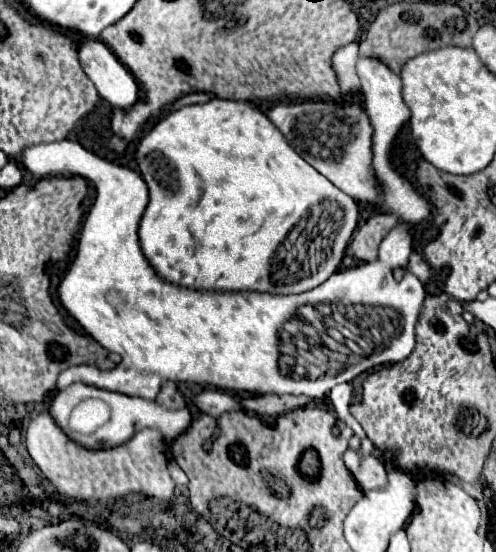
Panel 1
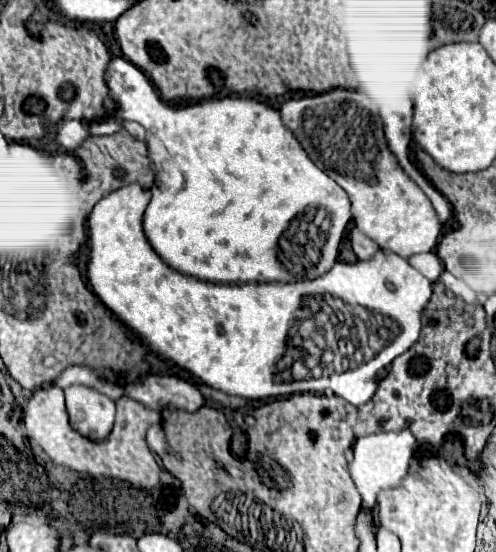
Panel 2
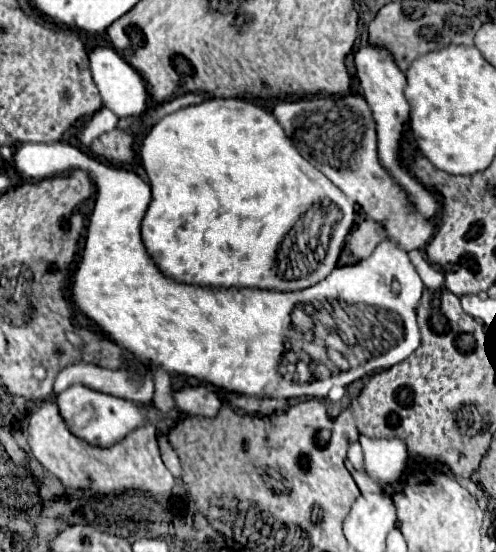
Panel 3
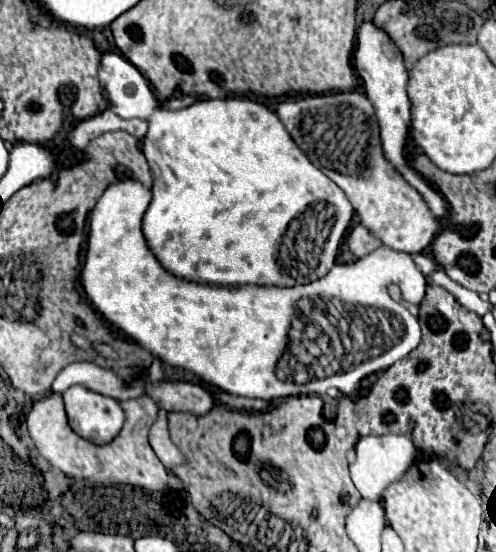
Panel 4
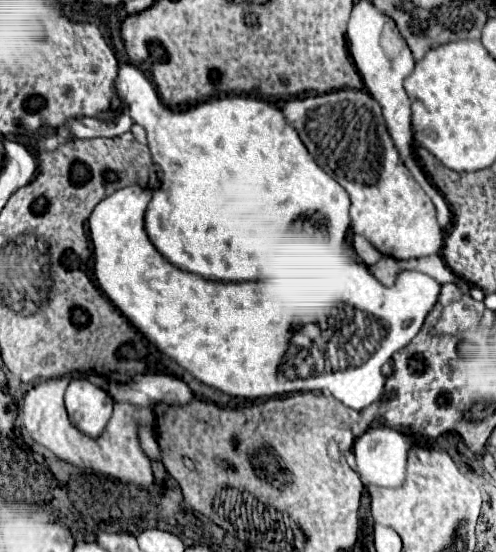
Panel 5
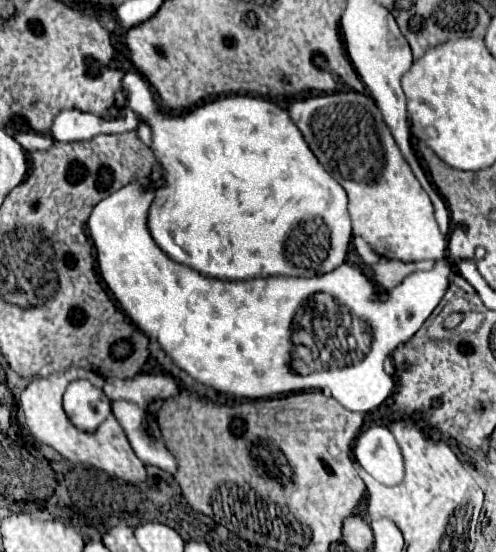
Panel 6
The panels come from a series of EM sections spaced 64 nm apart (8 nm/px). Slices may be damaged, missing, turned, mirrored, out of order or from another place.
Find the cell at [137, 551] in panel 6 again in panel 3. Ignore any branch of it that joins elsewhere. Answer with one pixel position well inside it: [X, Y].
[80, 540]

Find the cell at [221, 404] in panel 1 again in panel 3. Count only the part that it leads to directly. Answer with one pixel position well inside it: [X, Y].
[203, 401]

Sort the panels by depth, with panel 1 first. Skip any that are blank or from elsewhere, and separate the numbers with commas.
1, 3, 4, 2, 5, 6

